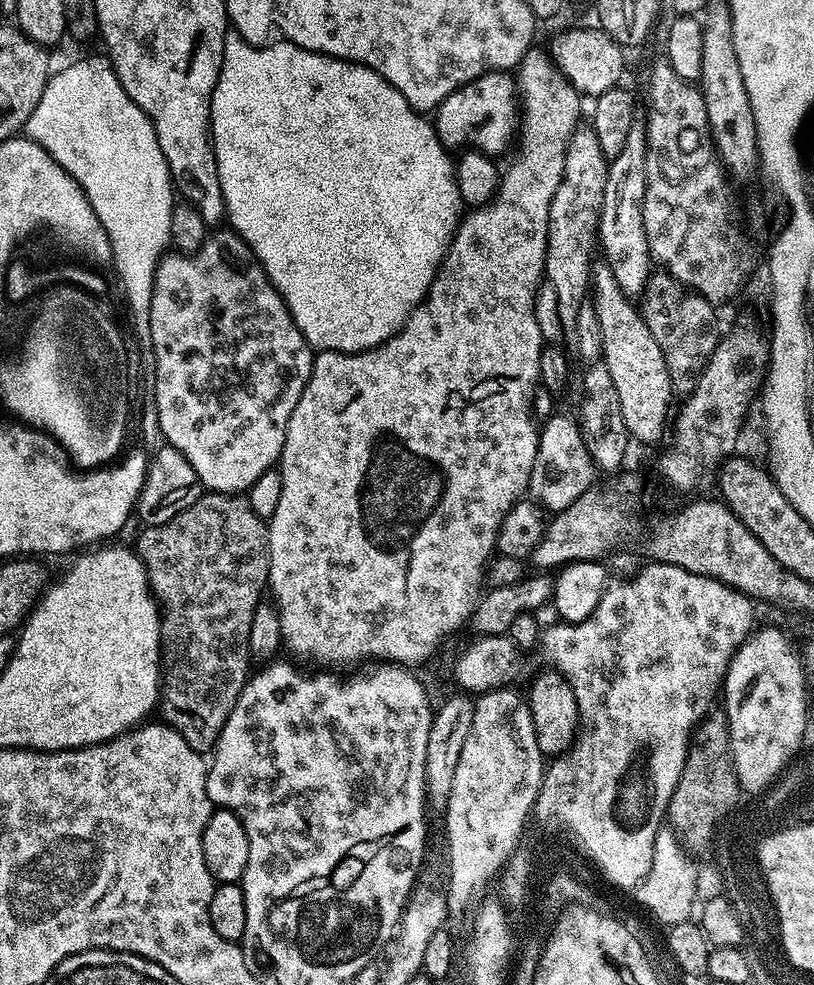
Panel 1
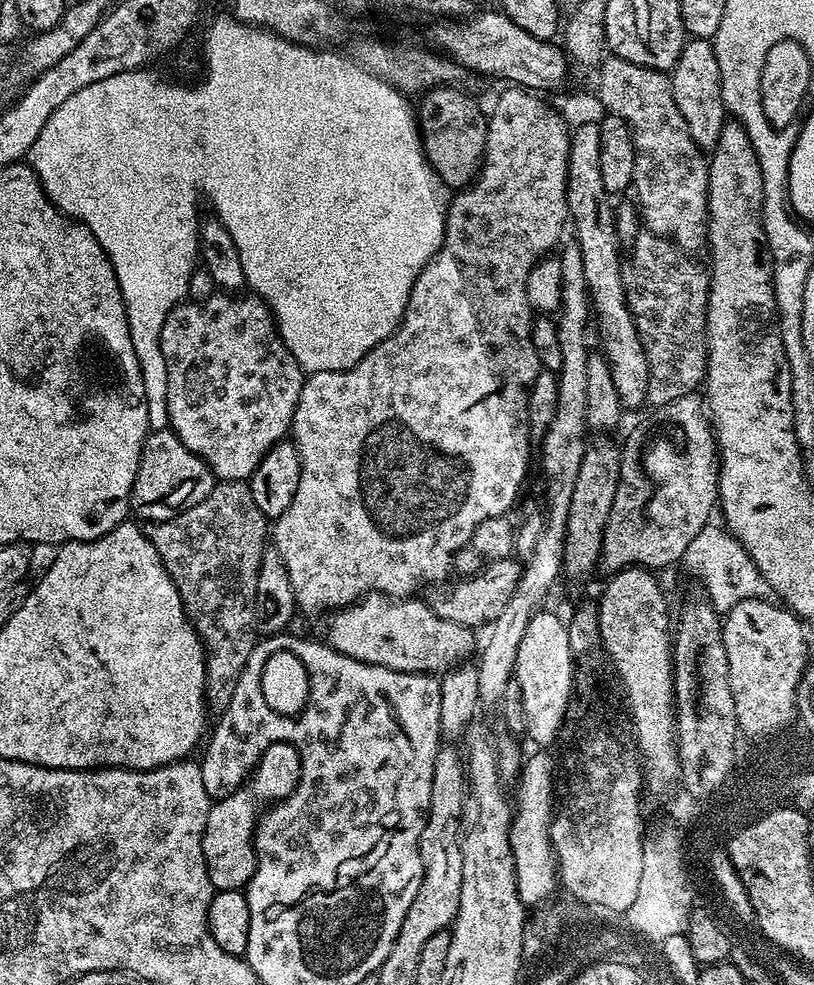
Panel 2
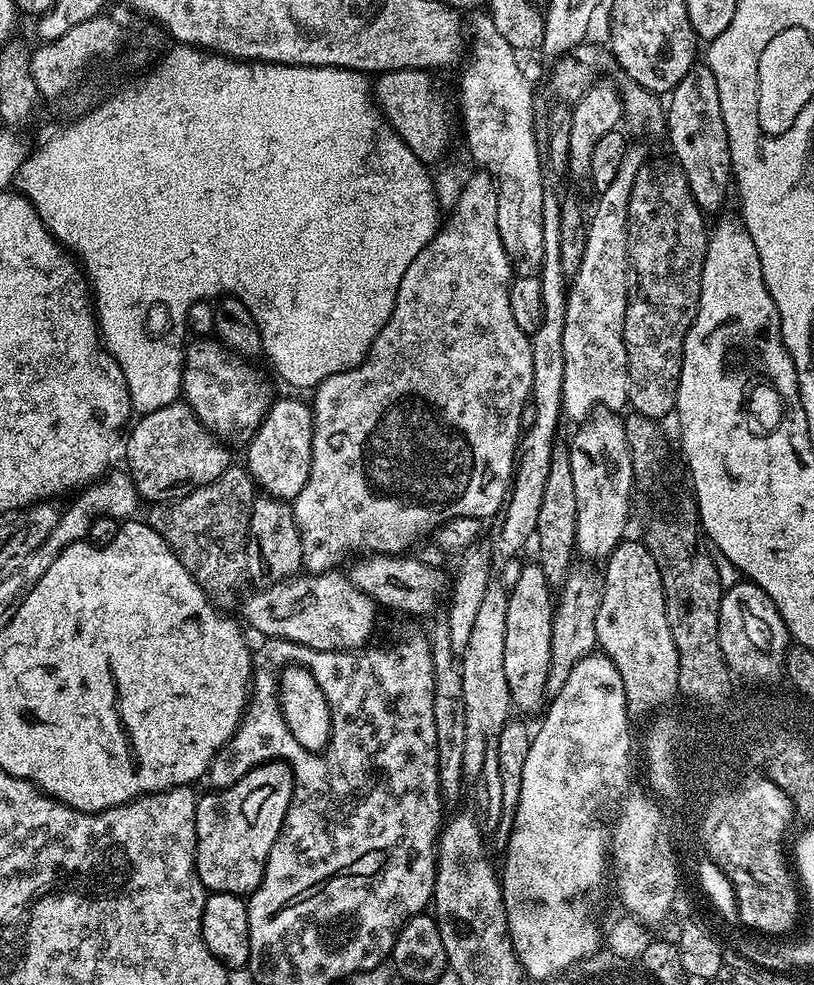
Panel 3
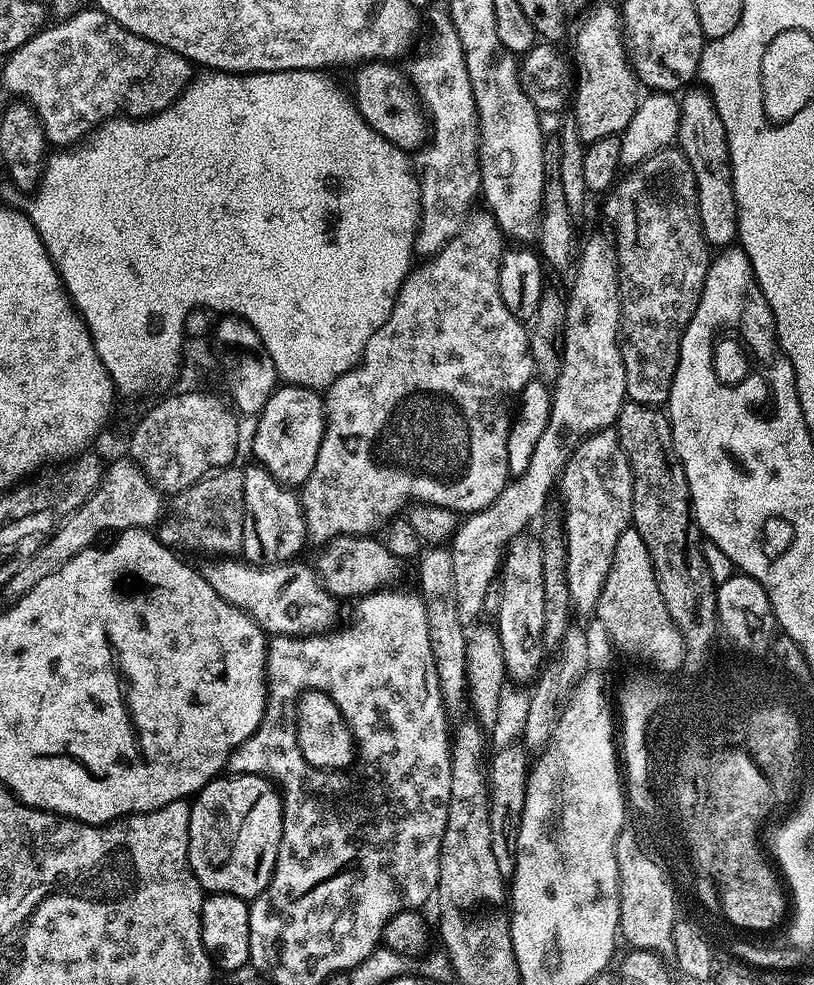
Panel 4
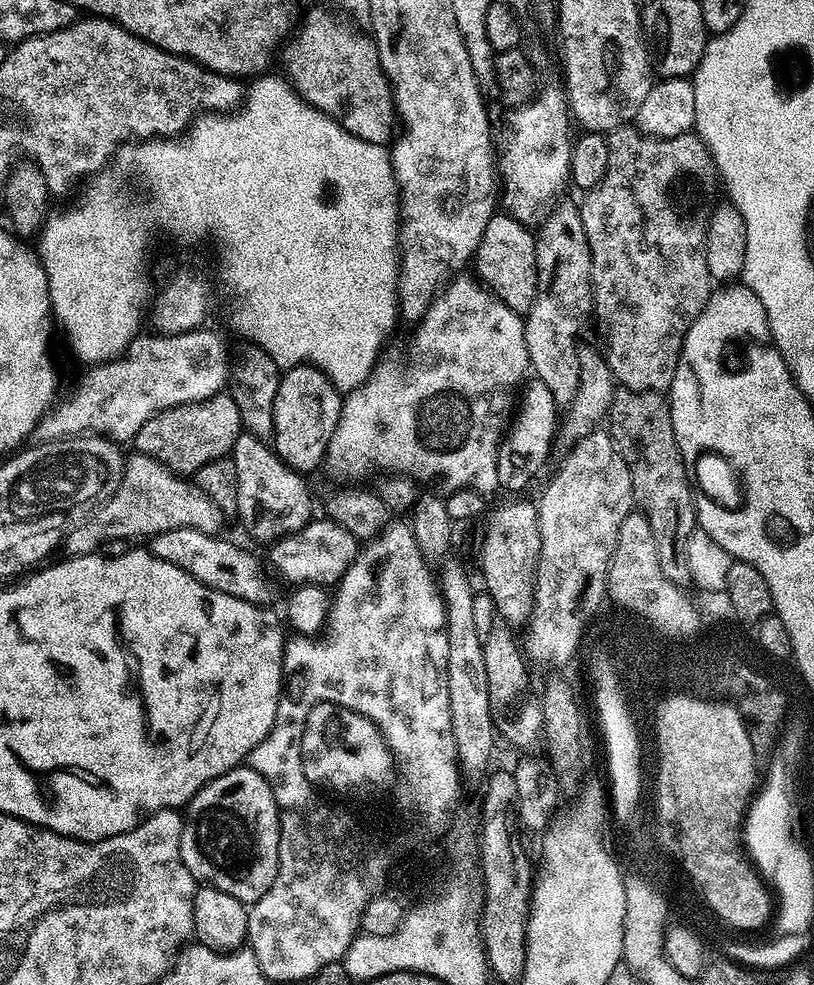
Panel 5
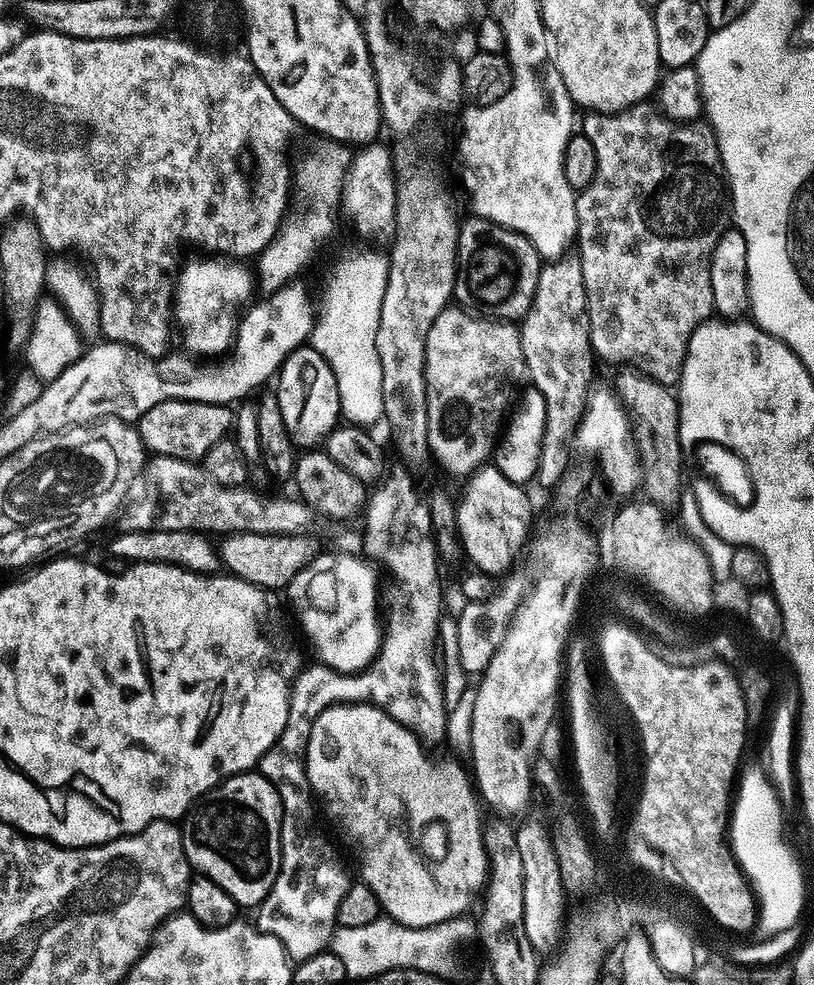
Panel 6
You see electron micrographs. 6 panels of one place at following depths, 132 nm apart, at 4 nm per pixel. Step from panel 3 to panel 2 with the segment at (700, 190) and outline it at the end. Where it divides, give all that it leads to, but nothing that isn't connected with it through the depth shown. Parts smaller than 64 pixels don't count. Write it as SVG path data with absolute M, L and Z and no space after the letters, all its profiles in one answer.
M685 39L684 49L682 54L678 54L678 62L672 68L670 79L674 102L678 102L678 110L682 110L690 138L699 148L711 150L718 142L722 126L726 123L718 58L712 49L711 40Z

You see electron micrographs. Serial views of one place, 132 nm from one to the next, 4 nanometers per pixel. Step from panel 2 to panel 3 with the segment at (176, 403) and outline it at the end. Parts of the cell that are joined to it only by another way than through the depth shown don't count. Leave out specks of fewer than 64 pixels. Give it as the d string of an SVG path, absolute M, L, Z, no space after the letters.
M200 338L196 344L187 345L183 353L184 383L183 403L189 404L194 414L213 436L221 441L247 441L253 431L260 427L264 416L274 403L268 380L255 368L255 363L225 348L215 338Z

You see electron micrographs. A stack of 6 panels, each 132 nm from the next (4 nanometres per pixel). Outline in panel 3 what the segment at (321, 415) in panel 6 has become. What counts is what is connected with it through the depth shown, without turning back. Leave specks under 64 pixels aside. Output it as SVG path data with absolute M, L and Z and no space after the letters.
M277 399L264 416L260 427L253 431L247 441L248 461L246 467L252 483L265 496L273 500L291 502L302 494L306 478L310 478L312 461L312 409L300 400Z

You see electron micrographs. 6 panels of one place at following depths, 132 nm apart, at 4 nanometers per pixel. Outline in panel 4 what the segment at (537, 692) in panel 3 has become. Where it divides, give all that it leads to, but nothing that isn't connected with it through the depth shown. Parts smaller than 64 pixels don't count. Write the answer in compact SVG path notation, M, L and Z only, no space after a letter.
M535 535L515 536L504 553L504 563L498 573L500 610L495 613L495 631L502 642L504 671L516 680L531 681L541 671L540 663L546 659L543 646L543 576L542 546Z

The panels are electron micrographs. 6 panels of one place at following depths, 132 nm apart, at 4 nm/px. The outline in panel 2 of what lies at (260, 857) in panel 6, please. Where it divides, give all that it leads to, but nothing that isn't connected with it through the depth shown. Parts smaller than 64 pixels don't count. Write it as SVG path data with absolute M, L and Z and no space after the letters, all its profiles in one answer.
M275 744L258 757L247 783L213 803L202 834L202 854L213 889L240 890L252 879L256 869L256 821L265 806L285 800L294 791L300 781L300 770L300 752L296 747Z

